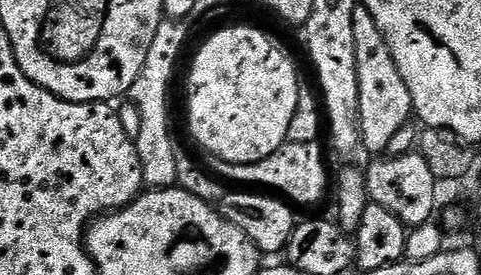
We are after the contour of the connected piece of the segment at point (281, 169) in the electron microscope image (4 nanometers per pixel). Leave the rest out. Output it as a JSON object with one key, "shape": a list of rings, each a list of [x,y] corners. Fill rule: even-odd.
{"shape":[[[320,141],[286,142],[271,156],[267,156],[255,164],[236,166],[230,162],[217,160],[212,163],[214,166],[211,166],[211,170],[216,177],[228,180],[230,183],[232,183],[231,181],[242,182],[245,185],[242,187],[245,188],[264,188],[266,191],[284,196],[290,203],[302,202],[303,205],[309,206],[312,202],[319,201],[325,194],[325,158],[321,155],[321,145]]]}

